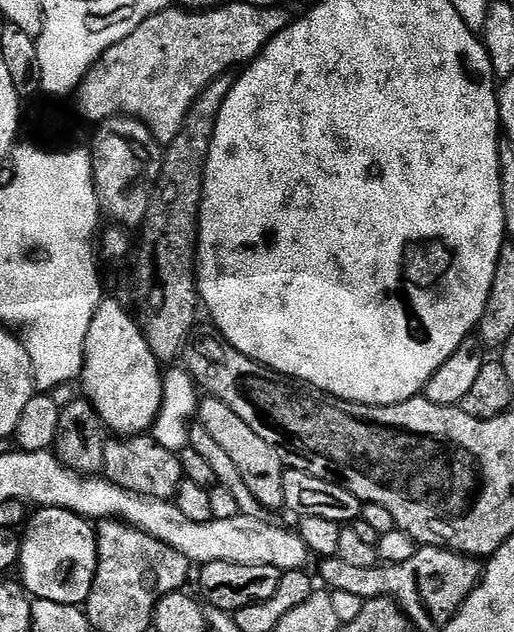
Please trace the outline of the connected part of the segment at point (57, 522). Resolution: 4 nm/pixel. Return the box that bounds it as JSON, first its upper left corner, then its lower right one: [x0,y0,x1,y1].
[17,507,97,606]

